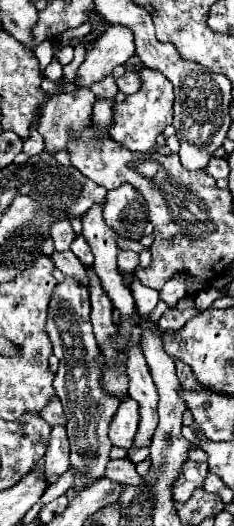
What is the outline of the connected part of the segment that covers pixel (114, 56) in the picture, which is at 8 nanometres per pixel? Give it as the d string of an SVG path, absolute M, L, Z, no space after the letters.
M110 24L78 68L76 84L90 86L104 78L104 74L110 74L116 66L124 64L130 56L134 56L134 32L128 26Z

